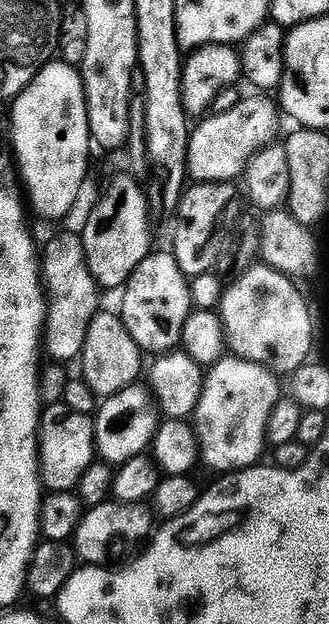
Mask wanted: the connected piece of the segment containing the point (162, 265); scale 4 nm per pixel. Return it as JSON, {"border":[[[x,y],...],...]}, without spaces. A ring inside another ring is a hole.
{"border":[[[174,253],[148,254],[141,264],[137,264],[127,285],[122,287],[122,294],[121,317],[140,350],[151,356],[162,356],[172,353],[182,343],[183,329],[193,312],[192,283],[181,272]]]}

